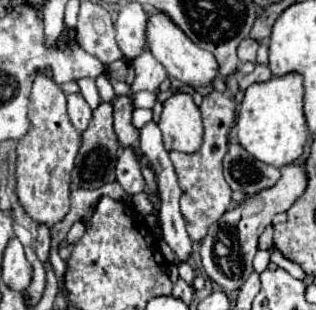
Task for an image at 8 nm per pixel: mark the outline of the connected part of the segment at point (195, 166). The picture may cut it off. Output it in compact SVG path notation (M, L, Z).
M210 91L204 95L204 101L200 105L202 121L204 121L204 143L196 153L180 153L180 151L170 151L170 159L174 163L176 175L178 175L178 185L182 189L180 197L180 209L184 215L184 221L188 225L188 235L192 241L202 241L206 237L208 227L218 221L224 211L230 205L230 193L232 189L224 181L222 175L222 157L226 153L226 143L230 129L234 125L234 115L236 115L236 101L224 93Z

